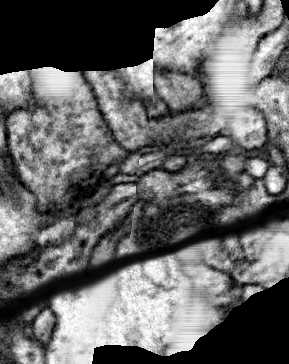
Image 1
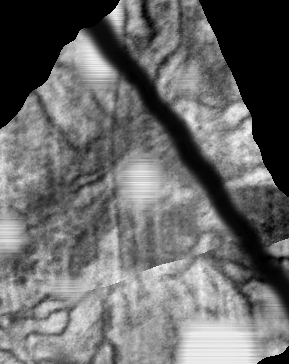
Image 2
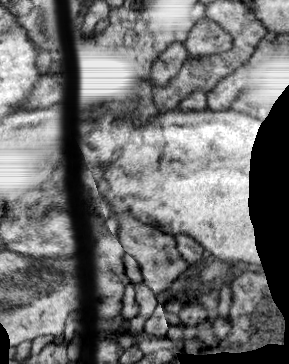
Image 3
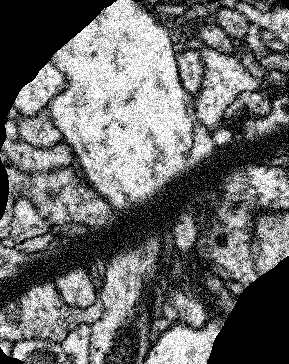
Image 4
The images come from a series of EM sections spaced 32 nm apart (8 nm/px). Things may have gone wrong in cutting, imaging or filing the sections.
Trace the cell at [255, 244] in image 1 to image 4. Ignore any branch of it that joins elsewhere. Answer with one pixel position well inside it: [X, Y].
[27, 223]

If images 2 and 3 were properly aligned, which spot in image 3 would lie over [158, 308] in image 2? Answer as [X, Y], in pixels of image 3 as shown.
[182, 181]

